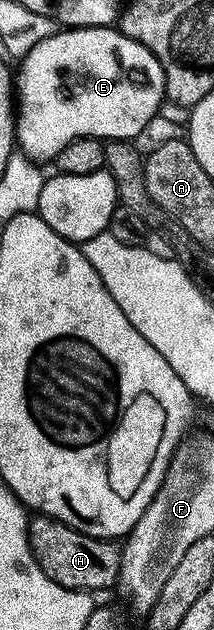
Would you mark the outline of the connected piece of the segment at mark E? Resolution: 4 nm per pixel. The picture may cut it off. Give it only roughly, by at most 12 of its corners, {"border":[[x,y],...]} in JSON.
{"border":[[107,26],[37,42],[17,76],[17,144],[54,161],[83,136],[134,141],[161,62]]}

